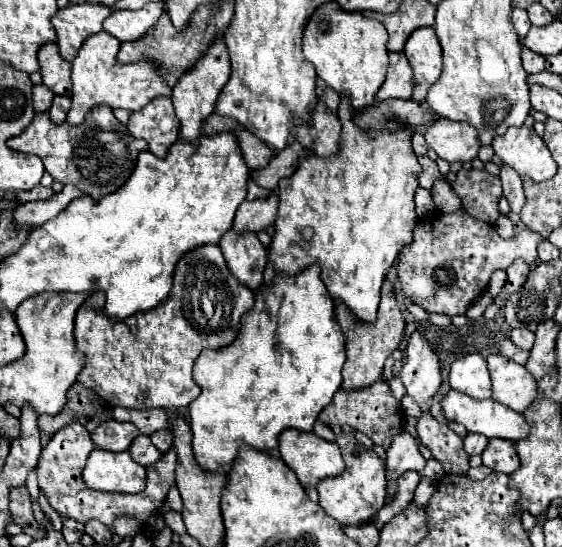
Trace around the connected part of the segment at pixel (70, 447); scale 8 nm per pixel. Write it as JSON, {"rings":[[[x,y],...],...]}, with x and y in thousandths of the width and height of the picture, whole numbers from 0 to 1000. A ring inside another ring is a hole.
{"rings":[[[125,773],[117,781],[110,781],[85,806],[85,814],[75,821],[75,832],[71,832],[71,843],[68,843],[68,883],[71,883],[71,894],[82,901],[93,931],[100,931],[103,938],[128,945],[142,956],[153,956],[160,949],[174,949],[192,963],[199,963],[203,949],[214,945],[214,941],[235,941],[235,945],[246,945],[249,952],[260,952],[267,941],[274,941],[281,923],[295,912],[302,887],[310,883],[310,854],[315,848],[311,824],[304,819],[290,830],[292,839],[281,841],[278,857],[263,865],[260,894],[253,901],[246,901],[246,905],[210,905],[210,901],[167,898],[167,894],[153,890],[153,883],[146,879],[146,857],[149,857],[153,839],[157,839],[164,821],[167,821],[167,810],[164,810],[157,788],[139,773]]]}

